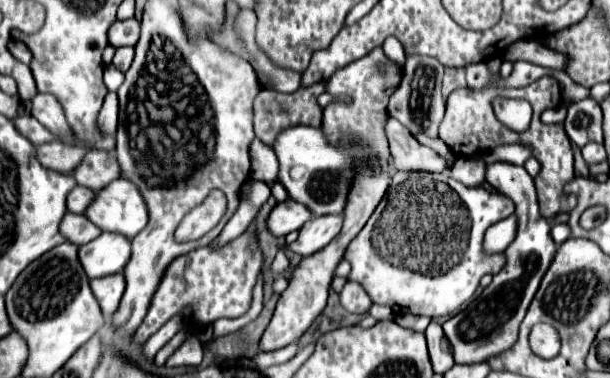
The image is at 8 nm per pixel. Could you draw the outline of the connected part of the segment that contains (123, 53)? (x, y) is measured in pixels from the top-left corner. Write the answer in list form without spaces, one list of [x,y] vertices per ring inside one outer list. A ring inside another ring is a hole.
[[[119,47],[117,51],[115,51],[115,57],[113,57],[113,65],[119,69],[119,71],[127,71],[129,69],[129,65],[131,65],[131,61],[133,61],[133,47]]]

